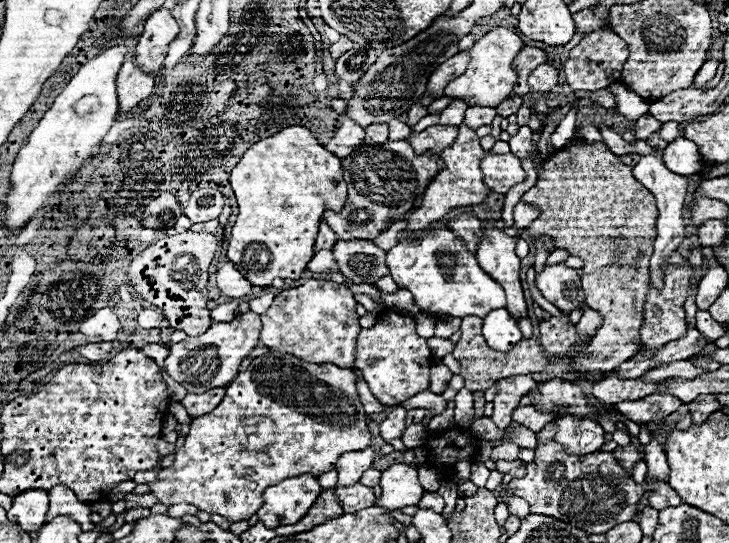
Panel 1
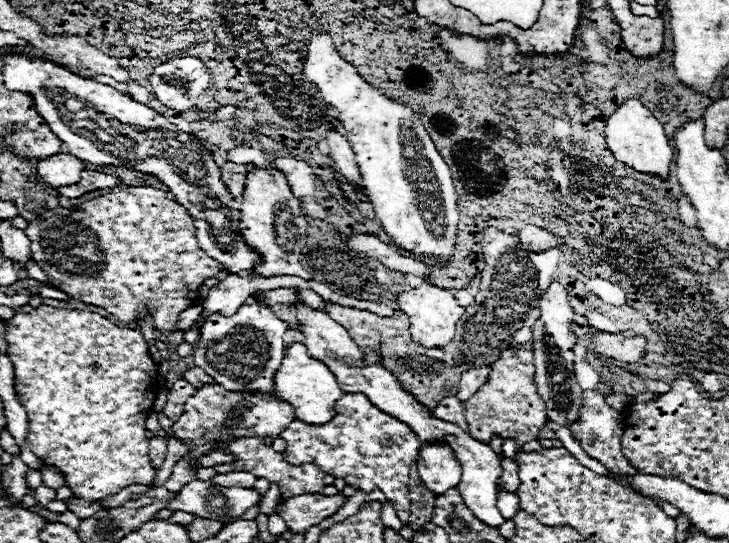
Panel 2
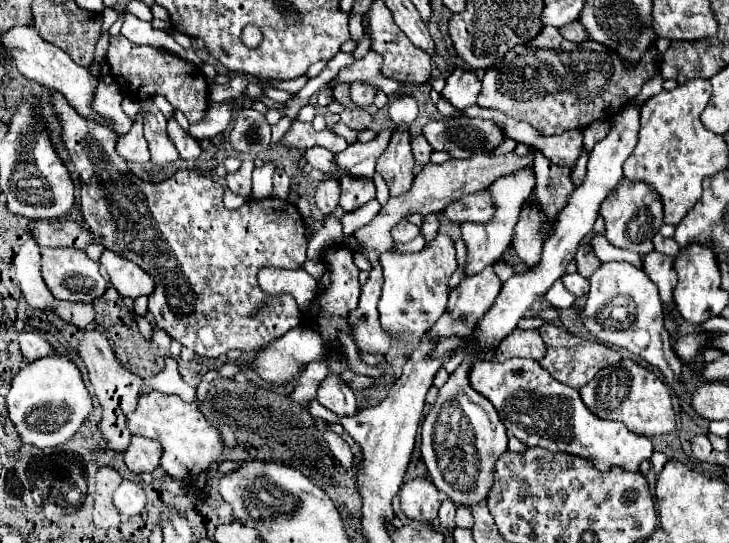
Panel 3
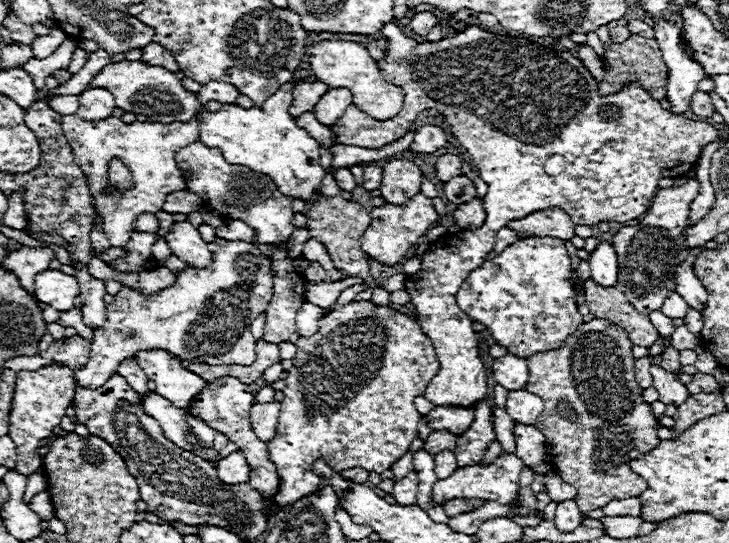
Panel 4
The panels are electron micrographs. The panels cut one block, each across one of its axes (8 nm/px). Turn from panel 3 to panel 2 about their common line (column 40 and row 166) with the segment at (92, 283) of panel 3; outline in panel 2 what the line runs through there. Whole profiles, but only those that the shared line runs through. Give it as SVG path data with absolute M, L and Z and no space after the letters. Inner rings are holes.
M250 166L246 174L246 190L240 204L242 204L240 206L242 238L250 248L256 248L264 256L264 262L256 266L256 274L264 278L288 274L310 280L310 274L300 264L300 252L306 242L308 218L300 208L302 202L292 194L286 176L278 168ZM284 248L296 248L296 250L284 250Z

